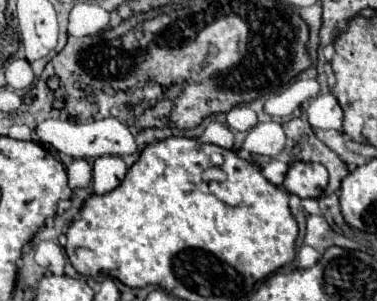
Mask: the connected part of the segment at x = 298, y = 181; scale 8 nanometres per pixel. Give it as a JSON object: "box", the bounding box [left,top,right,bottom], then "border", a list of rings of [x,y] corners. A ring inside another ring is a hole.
{"box":[283,163,329,199],"border":[[[293,163],[285,177],[283,187],[301,199],[319,199],[329,183],[329,173],[317,163]]]}

